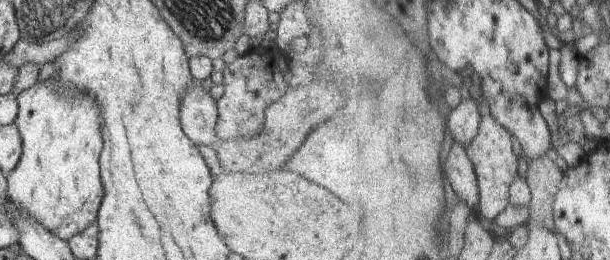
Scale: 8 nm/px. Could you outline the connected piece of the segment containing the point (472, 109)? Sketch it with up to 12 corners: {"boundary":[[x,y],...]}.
{"boundary":[[476,100],[453,109],[449,129],[455,143],[470,147],[485,117]]}

